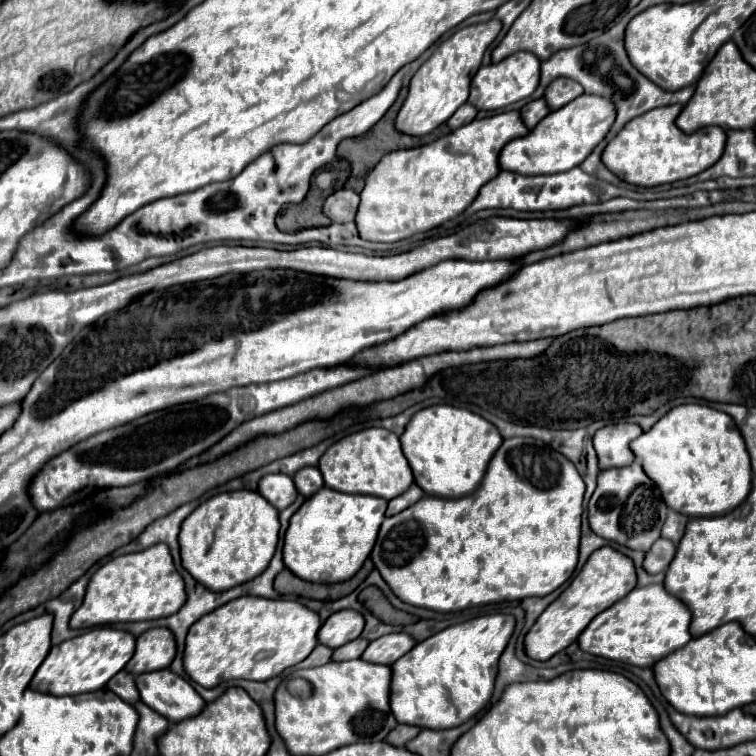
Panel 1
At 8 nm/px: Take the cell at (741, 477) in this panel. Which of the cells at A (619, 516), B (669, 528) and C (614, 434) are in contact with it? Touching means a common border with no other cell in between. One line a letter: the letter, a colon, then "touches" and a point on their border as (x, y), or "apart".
A: touches (653, 482)
B: touches (679, 512)
C: touches (630, 448)

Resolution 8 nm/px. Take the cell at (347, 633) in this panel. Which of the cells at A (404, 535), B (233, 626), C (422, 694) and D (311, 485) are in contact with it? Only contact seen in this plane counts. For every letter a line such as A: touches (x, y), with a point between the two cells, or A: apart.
A: apart
B: touches (317, 633)
C: apart
D: apart

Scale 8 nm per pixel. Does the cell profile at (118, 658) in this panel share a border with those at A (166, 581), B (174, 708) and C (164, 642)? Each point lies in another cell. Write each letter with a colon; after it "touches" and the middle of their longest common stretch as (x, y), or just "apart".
A: touches (99, 625)
B: apart
C: touches (132, 654)

